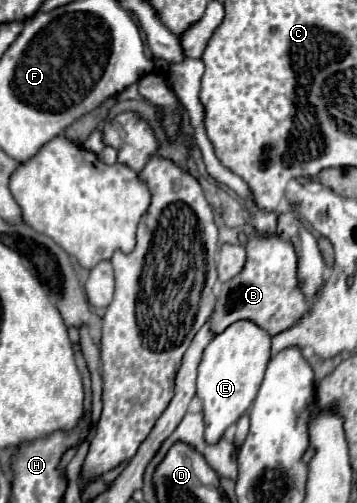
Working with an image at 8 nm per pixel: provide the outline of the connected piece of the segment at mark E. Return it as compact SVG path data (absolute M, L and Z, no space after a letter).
M236 322L212 338L208 348L204 350L200 368L198 368L198 398L202 400L202 416L204 416L204 440L208 444L216 444L224 432L238 422L238 418L248 410L254 402L256 392L262 384L266 364L270 360L270 334L264 334L252 322Z

